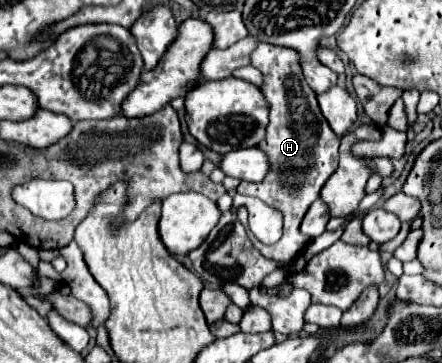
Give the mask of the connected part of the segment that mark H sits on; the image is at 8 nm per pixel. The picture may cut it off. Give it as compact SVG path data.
M259 42L251 54L251 64L263 74L261 92L269 104L269 124L265 130L265 140L259 142L259 148L265 150L269 158L269 174L261 182L241 182L237 186L239 194L255 196L267 206L283 214L283 238L273 244L261 244L247 226L247 208L237 208L237 218L249 232L253 246L275 262L293 262L307 246L313 242L307 234L301 234L301 218L307 214L309 206L319 198L319 192L327 178L337 170L337 148L339 138L333 134L331 126L325 122L321 110L317 110L317 98L309 86L301 86L303 74L299 68L297 52L291 48L281 48L273 44Z

